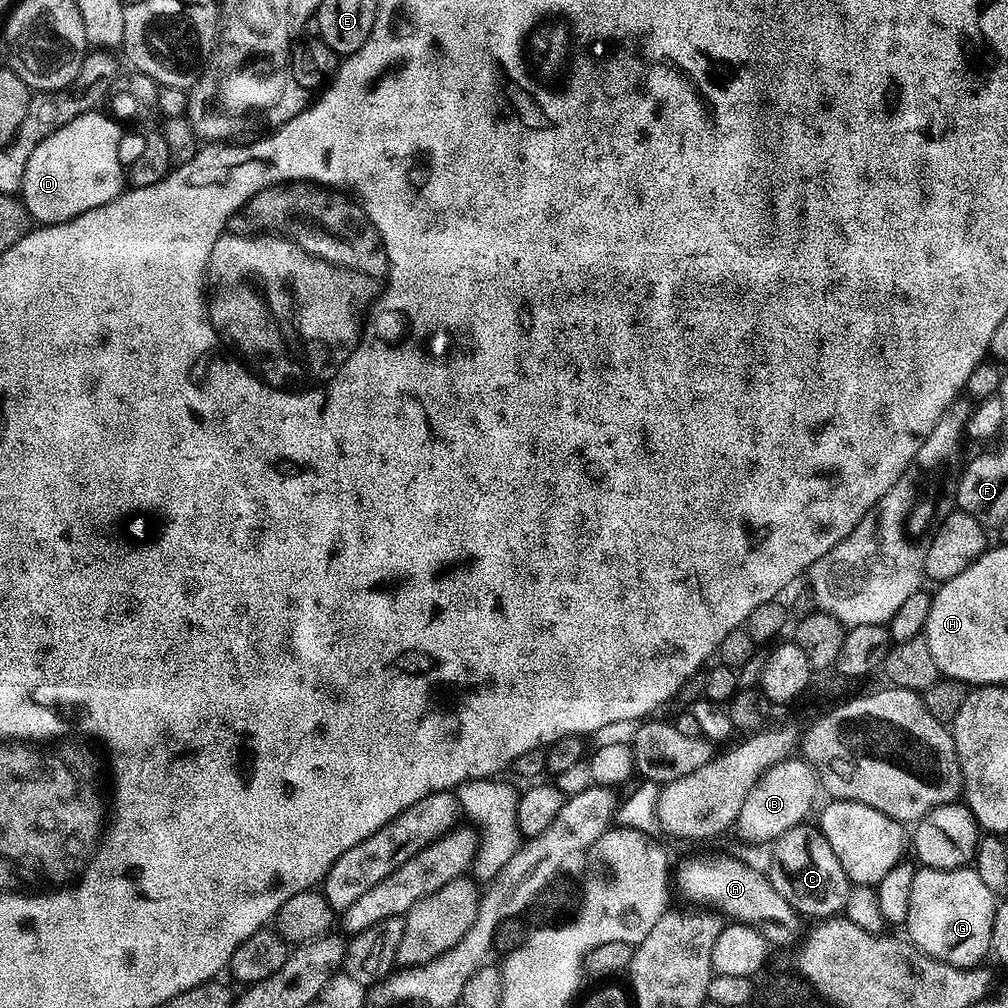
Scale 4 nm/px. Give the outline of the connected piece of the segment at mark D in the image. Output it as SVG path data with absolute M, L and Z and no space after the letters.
M100 110L83 112L74 122L66 122L50 138L38 142L34 154L30 154L30 162L26 162L26 170L22 178L19 195L26 210L37 225L61 224L70 222L70 218L78 218L78 214L86 214L86 210L94 210L98 206L106 206L115 196L120 195L126 184L126 168L120 165L120 128Z

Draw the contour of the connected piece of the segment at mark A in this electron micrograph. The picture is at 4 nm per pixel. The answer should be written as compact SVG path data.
M692 856L682 861L674 868L674 888L692 903L689 905L715 910L729 921L757 928L764 933L769 945L794 944L801 935L800 913L774 890L763 871L751 868L736 856Z

